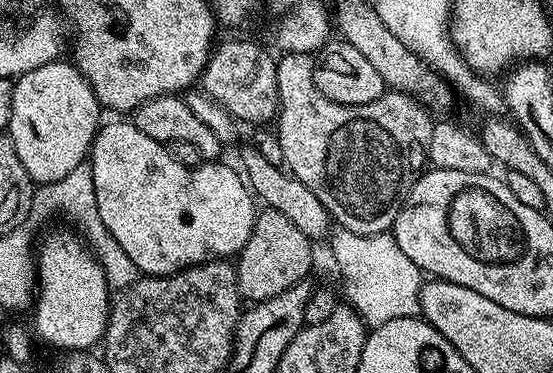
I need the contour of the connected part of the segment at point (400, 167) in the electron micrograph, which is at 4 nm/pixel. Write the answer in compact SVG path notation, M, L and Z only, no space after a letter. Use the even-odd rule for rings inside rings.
M289 52L276 62L280 111L274 133L281 142L287 171L314 190L318 202L326 206L329 217L339 227L363 236L388 232L416 179L425 171L433 117L428 117L429 109L421 101L395 90L385 91L374 102L365 104L334 102L316 89L313 67L313 57L307 52Z

